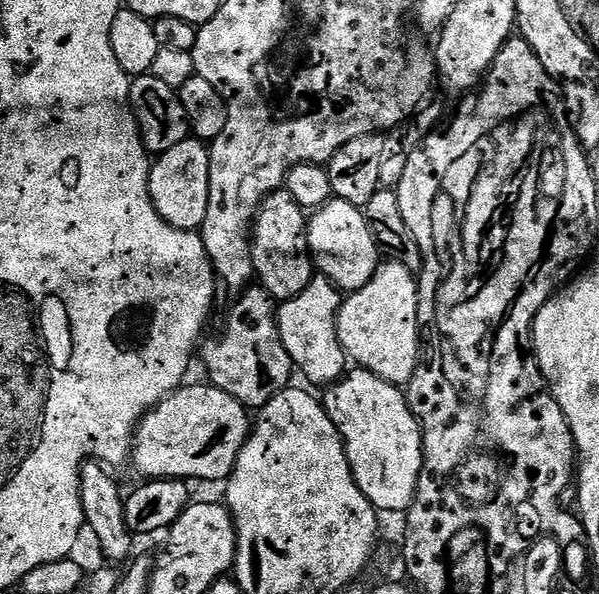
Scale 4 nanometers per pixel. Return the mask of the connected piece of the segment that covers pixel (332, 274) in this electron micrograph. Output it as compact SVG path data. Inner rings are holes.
M331 198L329 203L313 212L308 219L306 236L315 268L343 293L364 289L379 269L378 240L370 231L363 208L354 207L348 201Z

